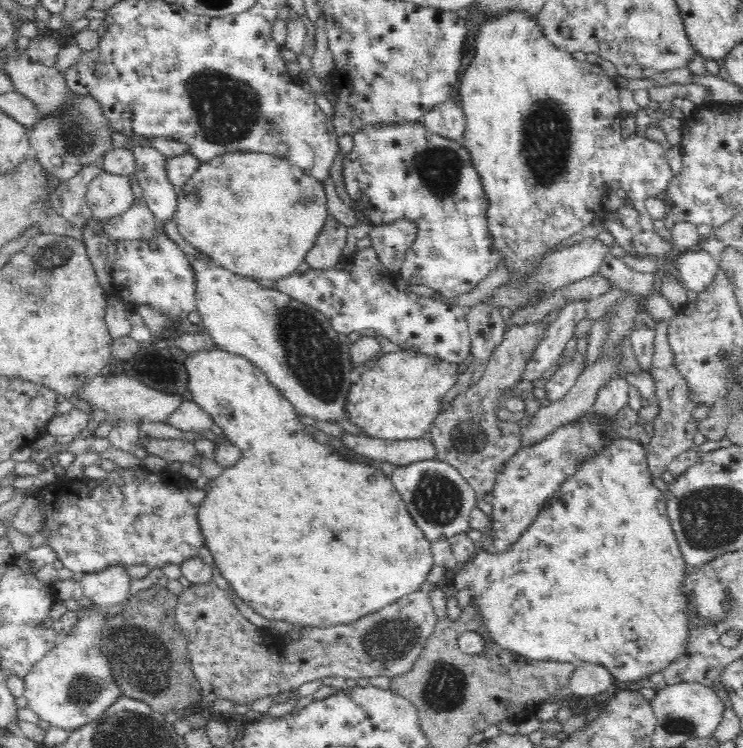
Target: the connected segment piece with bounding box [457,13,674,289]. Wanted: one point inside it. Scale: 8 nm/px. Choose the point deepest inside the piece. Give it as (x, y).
(540, 191)

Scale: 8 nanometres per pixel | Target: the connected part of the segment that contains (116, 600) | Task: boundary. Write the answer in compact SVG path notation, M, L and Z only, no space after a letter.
M112 566L101 573L83 575L83 595L92 606L106 607L124 604L130 598L129 574L123 568Z

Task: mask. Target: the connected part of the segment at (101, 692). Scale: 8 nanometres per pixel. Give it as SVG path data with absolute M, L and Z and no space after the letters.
M98 611L79 615L73 631L63 636L42 660L35 662L23 679L27 708L50 726L70 732L82 729L82 726L101 718L122 697L107 658L99 651L101 626L108 618L111 617Z

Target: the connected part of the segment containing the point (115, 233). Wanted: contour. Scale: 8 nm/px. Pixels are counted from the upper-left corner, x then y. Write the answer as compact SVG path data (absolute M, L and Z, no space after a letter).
M134 200L132 208L114 218L102 219L102 232L112 244L122 240L151 239L155 236L156 218L145 200Z

